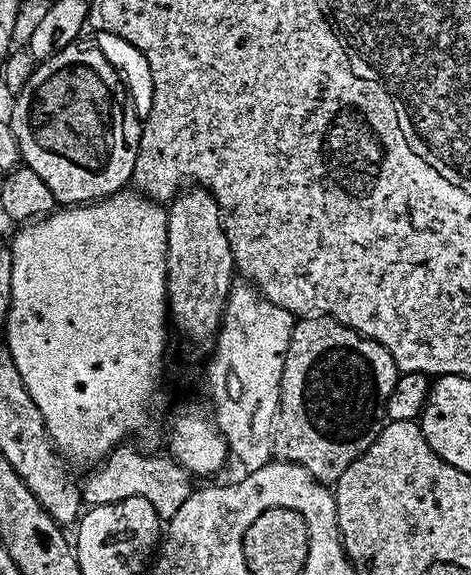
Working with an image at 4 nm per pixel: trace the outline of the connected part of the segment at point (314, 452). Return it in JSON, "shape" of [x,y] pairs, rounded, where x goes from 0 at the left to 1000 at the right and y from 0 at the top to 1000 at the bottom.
{"shape":[[[650,550],[626,558],[594,661],[590,720],[582,727],[580,788],[601,803],[645,814],[675,838],[715,838],[730,814],[781,786],[798,758],[807,758],[811,743],[824,732],[824,689],[832,689],[832,675],[847,649],[845,635],[832,626],[824,605],[798,591],[758,581],[707,553]]]}

